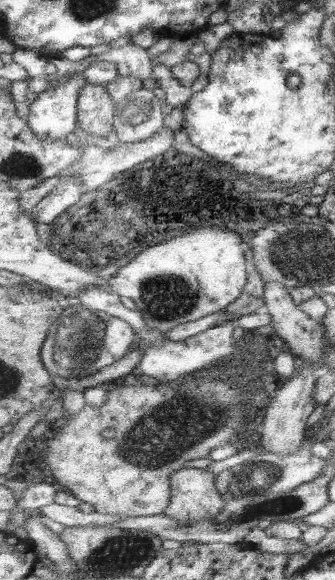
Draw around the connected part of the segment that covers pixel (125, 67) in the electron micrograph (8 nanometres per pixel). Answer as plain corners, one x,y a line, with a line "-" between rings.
126,44
126,47
116,47
112,51
98,54
100,61
112,61
118,69
120,75
137,77
142,81
153,77
153,60
149,48
142,48
138,45

